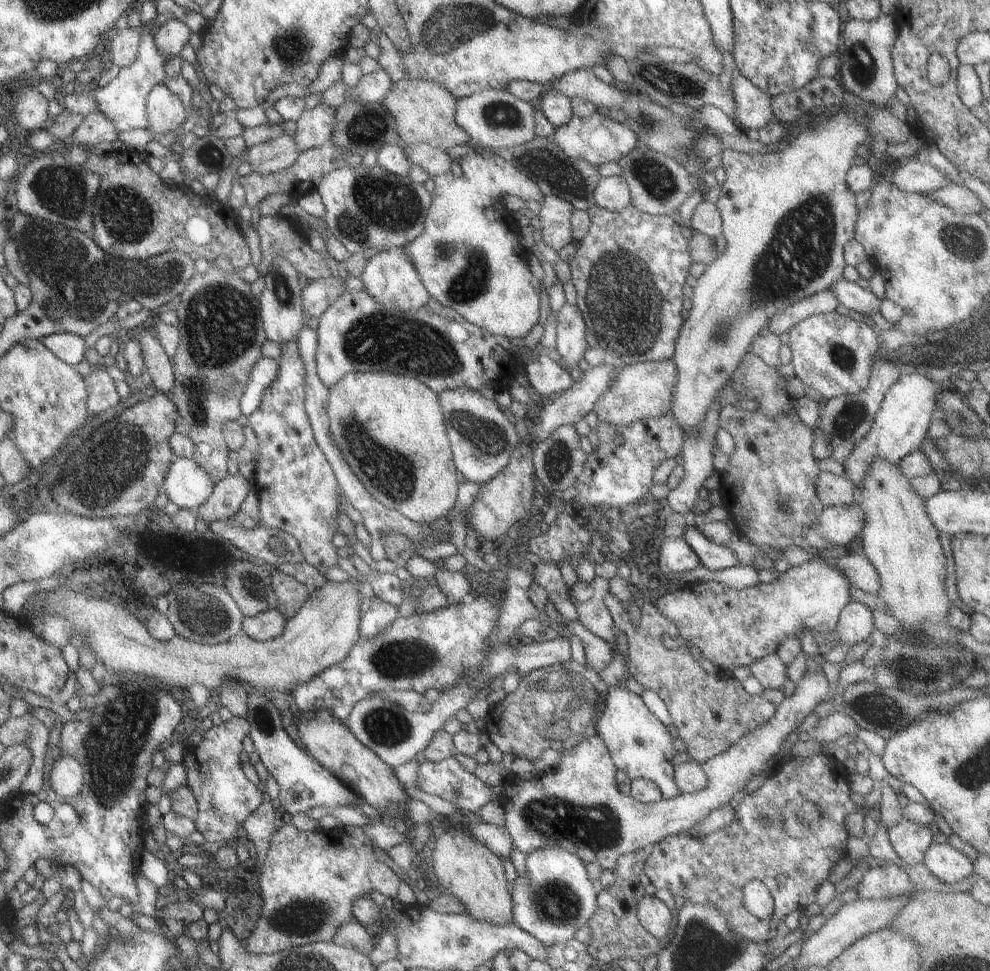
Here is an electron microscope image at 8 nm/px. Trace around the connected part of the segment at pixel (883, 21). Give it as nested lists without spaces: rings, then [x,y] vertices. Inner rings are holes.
[[[883,13],[872,21],[850,19],[841,25],[837,50],[840,54],[838,80],[845,90],[865,103],[883,107],[894,96],[896,80],[892,73],[890,50],[897,36],[897,29],[894,14]]]

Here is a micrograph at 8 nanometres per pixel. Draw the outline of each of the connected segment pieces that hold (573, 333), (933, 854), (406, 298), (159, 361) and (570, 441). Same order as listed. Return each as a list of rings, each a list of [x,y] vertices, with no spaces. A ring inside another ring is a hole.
[[[564,302],[555,313],[555,350],[560,356],[560,367],[577,366],[587,348],[586,333],[578,308]]]
[[[931,843],[923,853],[922,863],[929,874],[945,884],[972,876],[972,863],[948,843]]]
[[[391,247],[388,249],[377,249],[375,256],[365,261],[360,278],[363,290],[380,305],[392,306],[399,312],[416,311],[421,308],[430,296],[423,288],[417,276],[413,263],[404,253],[404,247]]]
[[[143,327],[132,330],[131,336],[140,344],[144,370],[151,377],[151,382],[157,392],[169,394],[173,382],[172,362],[163,352],[159,341],[151,334],[145,332]]]
[[[573,424],[561,425],[534,446],[534,476],[540,482],[538,488],[543,493],[563,491],[573,486],[586,461],[578,436]]]

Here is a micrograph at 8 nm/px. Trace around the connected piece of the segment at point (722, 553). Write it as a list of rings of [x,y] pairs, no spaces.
[[[695,525],[687,527],[681,537],[695,552],[700,564],[709,570],[718,571],[736,564],[735,555],[728,545],[712,543]]]

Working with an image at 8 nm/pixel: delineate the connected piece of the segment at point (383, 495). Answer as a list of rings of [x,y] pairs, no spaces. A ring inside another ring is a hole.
[[[355,371],[328,388],[326,408],[332,440],[365,490],[407,520],[432,523],[454,508],[457,478],[438,396],[413,377],[383,371]]]

